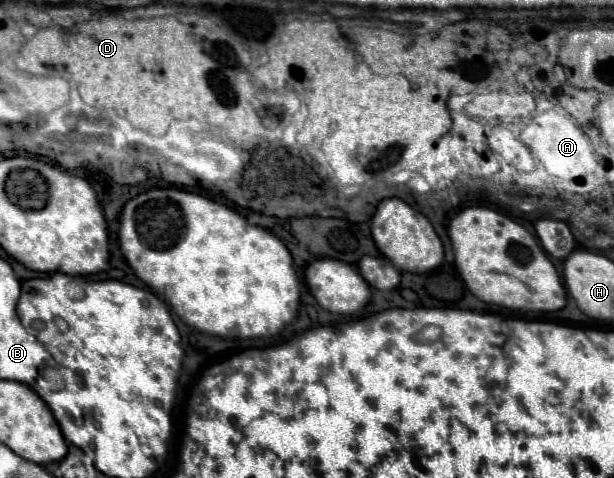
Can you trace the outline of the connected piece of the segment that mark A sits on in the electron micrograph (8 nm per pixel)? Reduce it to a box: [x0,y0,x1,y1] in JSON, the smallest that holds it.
[521,111,597,179]

